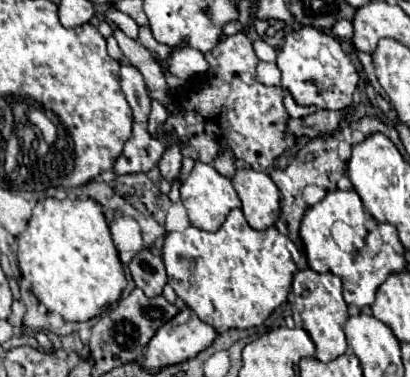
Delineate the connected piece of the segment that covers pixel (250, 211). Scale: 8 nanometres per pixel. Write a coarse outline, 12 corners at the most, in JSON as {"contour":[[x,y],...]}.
{"contour":[[236,170],[232,184],[254,230],[280,216],[280,192],[258,170]]}

